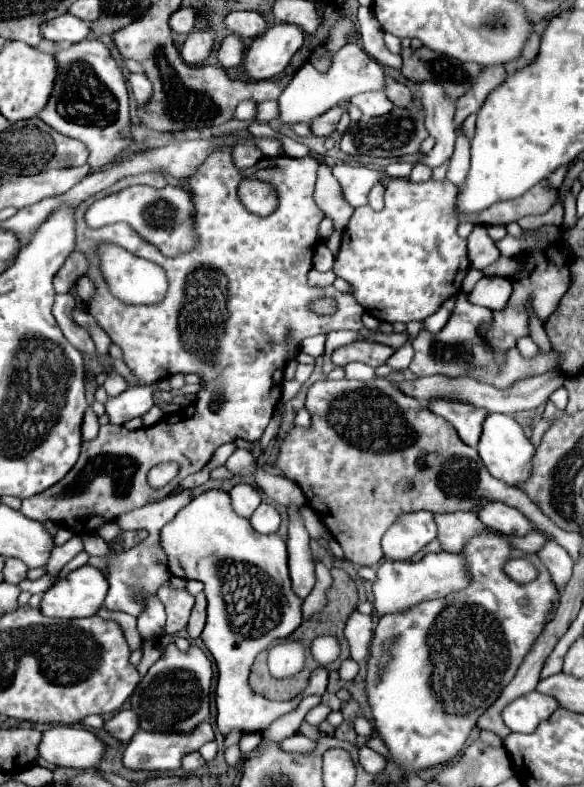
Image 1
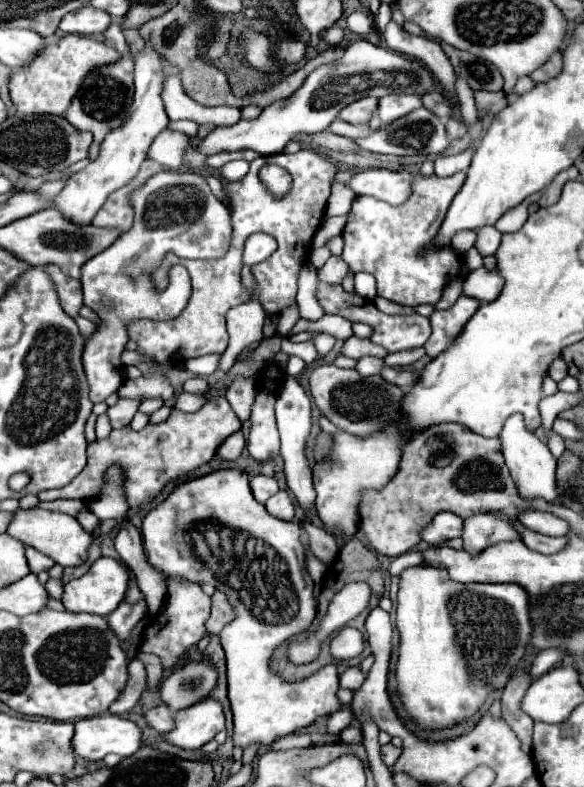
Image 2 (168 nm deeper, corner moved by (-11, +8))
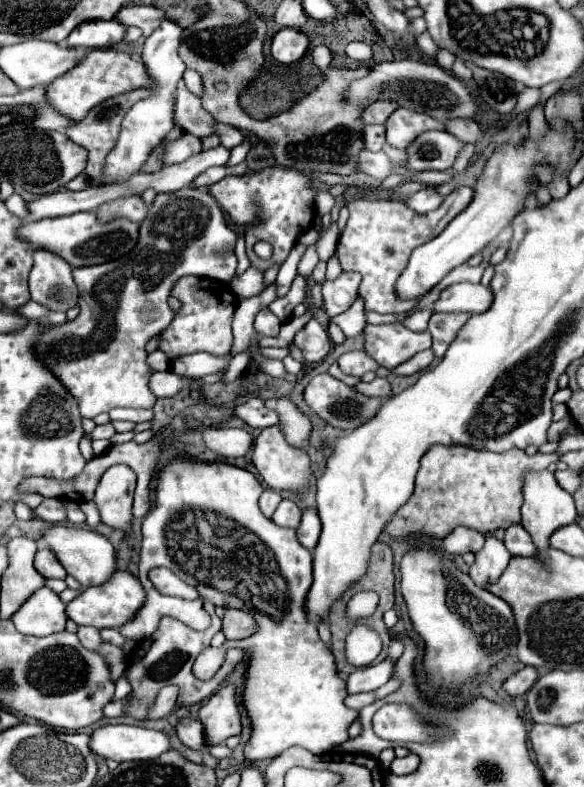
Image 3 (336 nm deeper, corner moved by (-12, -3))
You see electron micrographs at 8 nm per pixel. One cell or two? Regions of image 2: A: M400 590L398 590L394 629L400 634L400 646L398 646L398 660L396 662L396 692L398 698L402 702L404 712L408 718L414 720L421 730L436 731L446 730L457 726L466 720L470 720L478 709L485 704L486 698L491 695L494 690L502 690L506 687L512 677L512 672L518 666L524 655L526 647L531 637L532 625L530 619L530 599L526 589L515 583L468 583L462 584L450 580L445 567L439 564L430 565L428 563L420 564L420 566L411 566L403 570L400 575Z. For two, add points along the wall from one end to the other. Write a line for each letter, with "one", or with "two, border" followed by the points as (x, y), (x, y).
A: one

